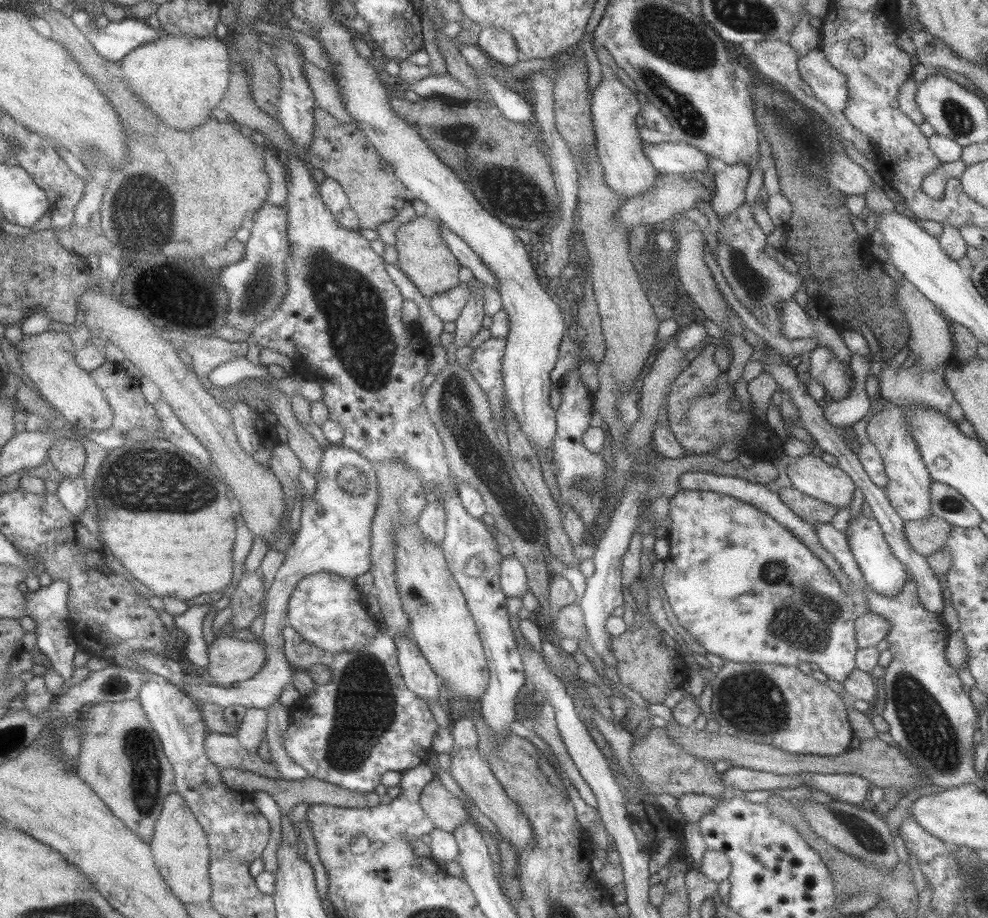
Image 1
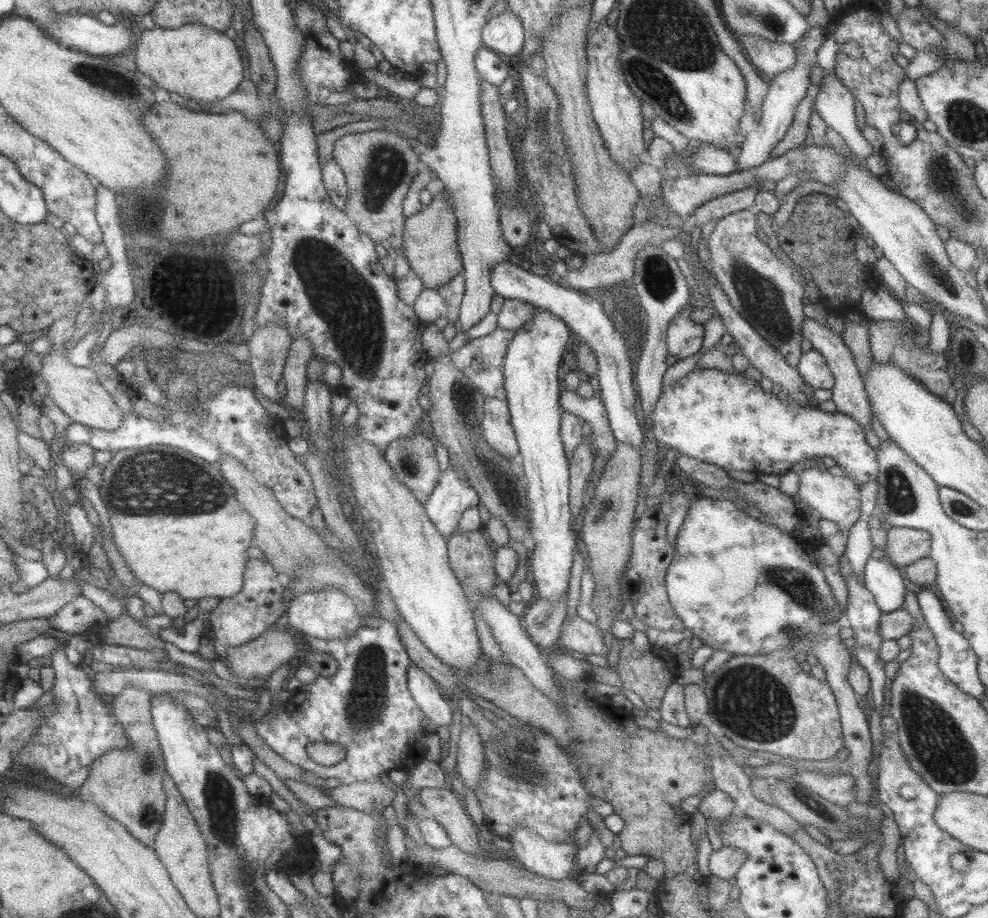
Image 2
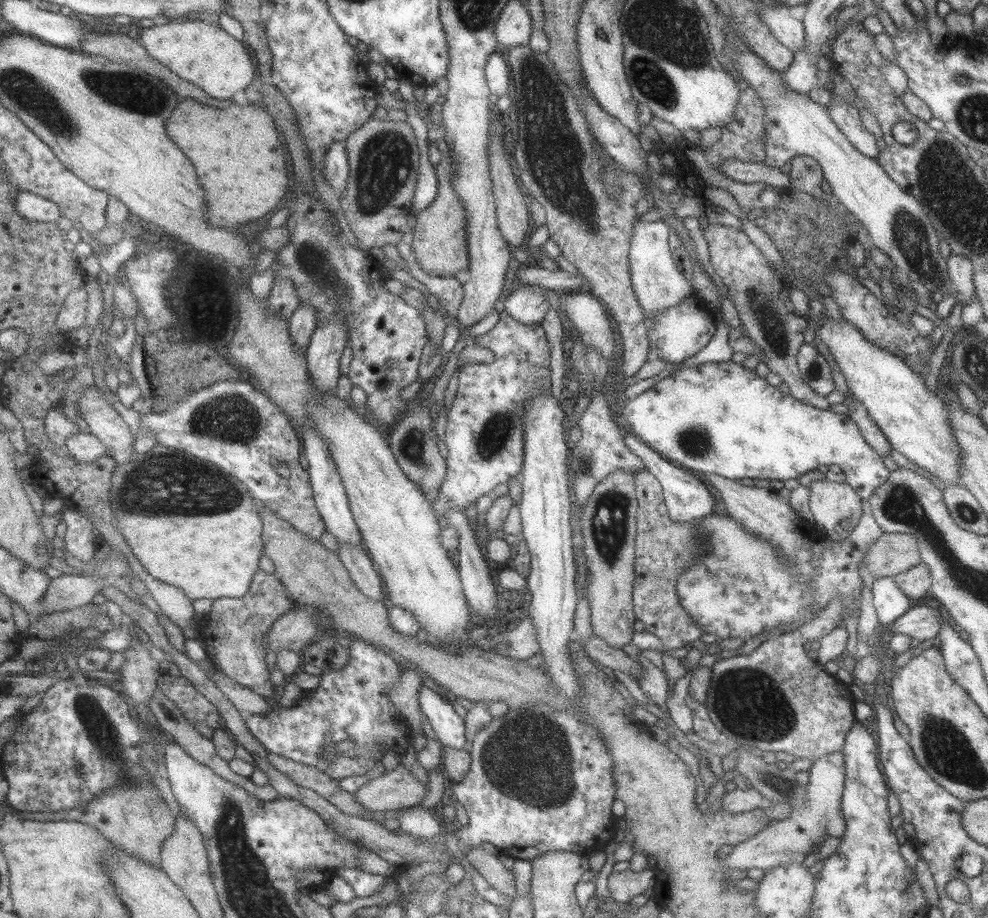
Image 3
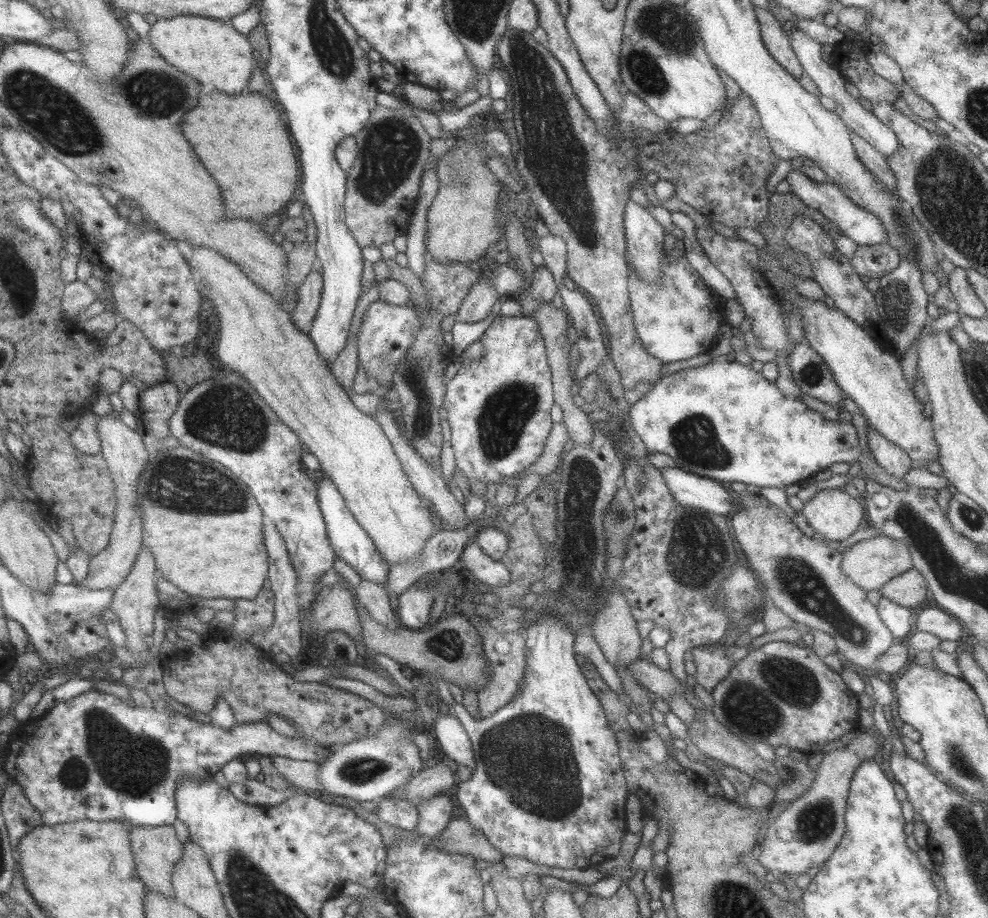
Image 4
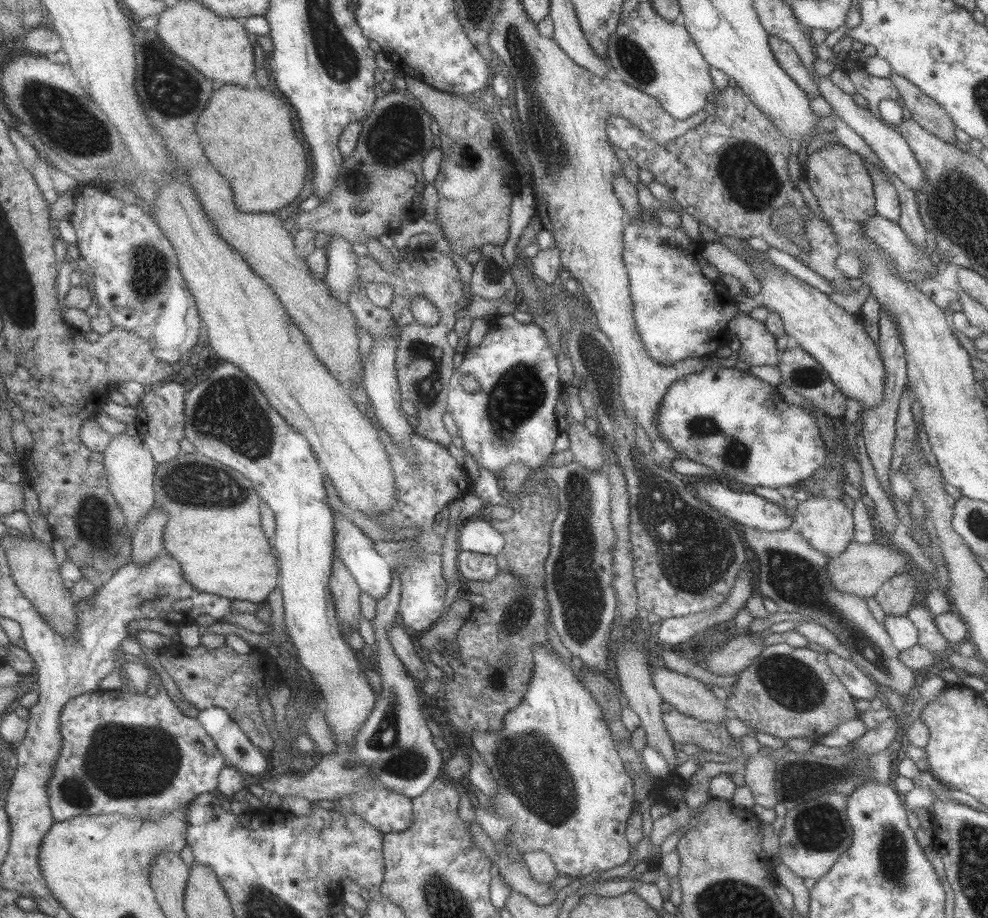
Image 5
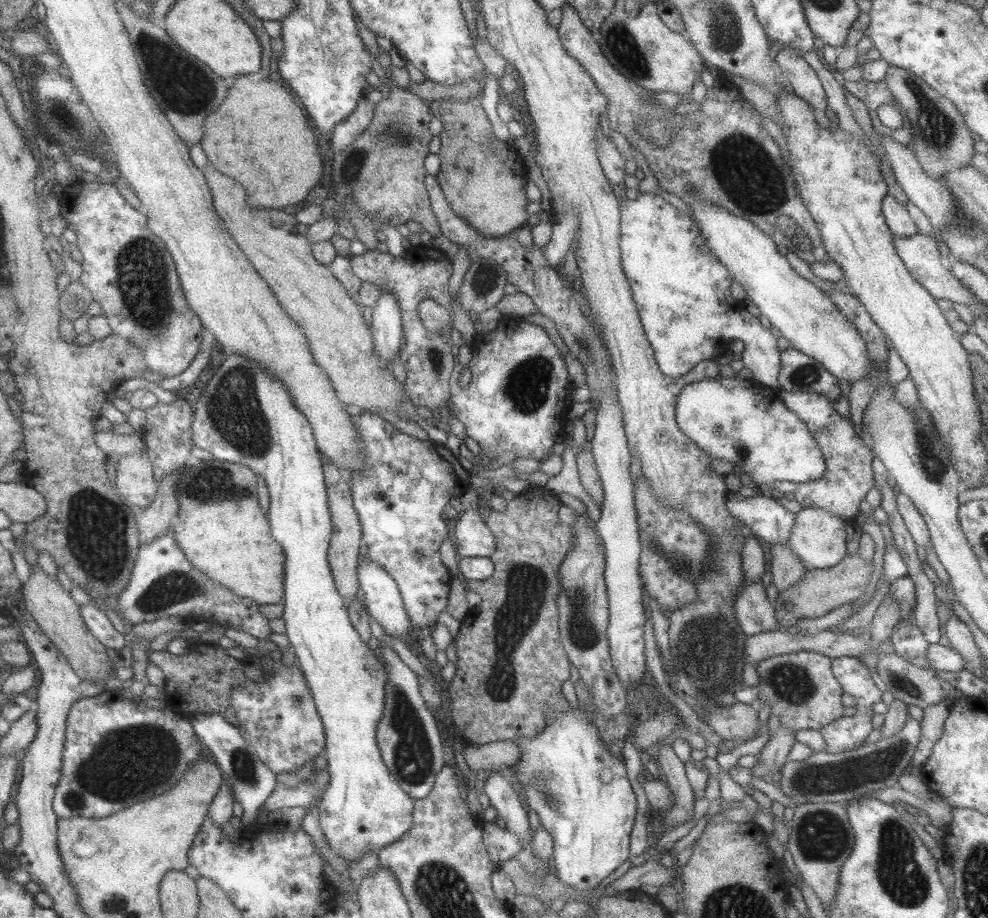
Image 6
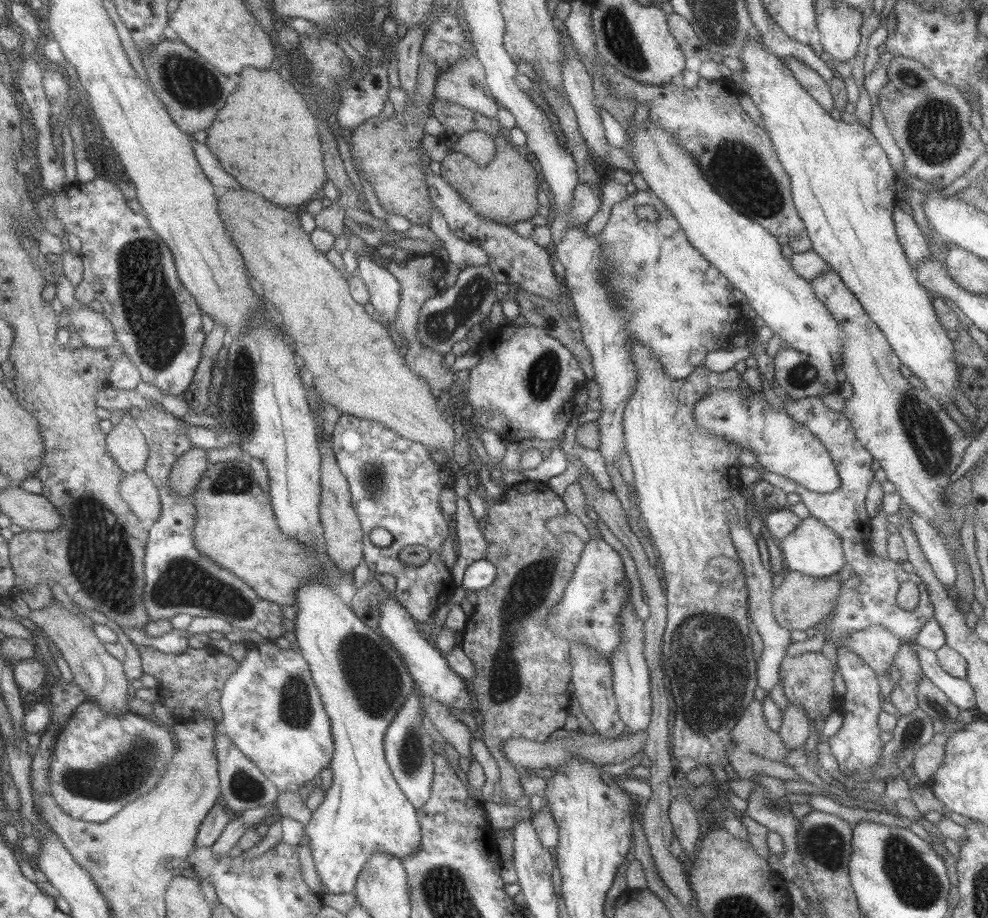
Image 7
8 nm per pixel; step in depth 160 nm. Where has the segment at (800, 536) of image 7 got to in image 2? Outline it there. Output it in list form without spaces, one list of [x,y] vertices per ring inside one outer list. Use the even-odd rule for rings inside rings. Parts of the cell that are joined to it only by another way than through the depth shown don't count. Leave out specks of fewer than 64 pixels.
[[[822,467],[803,470],[799,476],[799,488],[796,495],[806,502],[820,518],[833,521],[838,527],[837,532],[848,532],[850,526],[860,514],[860,489],[845,476],[833,476]]]

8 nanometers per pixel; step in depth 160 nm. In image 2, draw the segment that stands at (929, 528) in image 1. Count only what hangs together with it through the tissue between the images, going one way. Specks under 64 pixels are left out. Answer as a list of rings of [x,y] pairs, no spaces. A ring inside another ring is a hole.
[[[891,527],[886,532],[884,558],[889,559],[898,568],[929,555],[931,536],[925,530],[907,527]]]

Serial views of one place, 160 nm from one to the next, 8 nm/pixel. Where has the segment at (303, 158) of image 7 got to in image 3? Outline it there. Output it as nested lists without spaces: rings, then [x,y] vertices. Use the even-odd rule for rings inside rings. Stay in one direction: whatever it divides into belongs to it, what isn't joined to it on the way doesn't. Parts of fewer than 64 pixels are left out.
[[[185,100],[165,120],[167,136],[171,134],[171,142],[189,158],[205,192],[209,226],[235,228],[271,212],[285,196],[286,145],[279,141],[271,115],[261,106],[253,106],[249,103],[247,108],[239,108],[239,118],[235,118],[237,112],[229,118],[229,106],[217,110]]]

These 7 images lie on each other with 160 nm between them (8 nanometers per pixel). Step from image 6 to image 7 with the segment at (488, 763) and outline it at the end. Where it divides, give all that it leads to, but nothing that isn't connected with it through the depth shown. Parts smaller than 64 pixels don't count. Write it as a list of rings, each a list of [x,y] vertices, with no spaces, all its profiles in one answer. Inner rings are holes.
[[[578,731],[571,737],[557,739],[554,741],[533,742],[526,738],[508,738],[500,741],[500,751],[507,762],[510,762],[515,768],[530,770],[537,768],[547,768],[547,766],[559,766],[562,762],[573,757],[581,757],[588,761],[603,764],[617,764],[623,760],[631,758],[636,752],[642,750],[645,744],[647,733],[637,731],[634,733],[625,732],[622,736],[615,738],[603,738],[597,734],[585,734]]]

